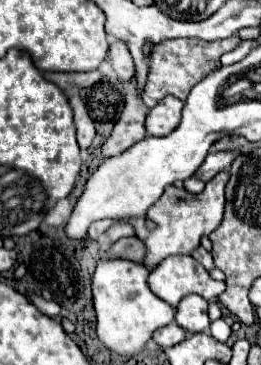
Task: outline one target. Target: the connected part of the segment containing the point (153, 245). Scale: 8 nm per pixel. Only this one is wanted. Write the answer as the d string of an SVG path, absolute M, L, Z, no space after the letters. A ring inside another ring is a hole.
M223 170L211 182L207 182L205 190L199 192L199 194L191 194L185 188L179 190L175 186L167 186L163 196L149 208L145 218L139 216L139 218L131 218L129 220L135 226L137 236L141 240L145 240L145 246L147 246L145 266L149 270L153 266L157 266L161 260L165 260L167 256L191 254L199 246L201 236L211 234L211 230L215 230L221 224L223 206L225 206L225 184L227 184L227 180L229 180L229 172ZM147 220L151 220L155 224L153 230L147 228Z

